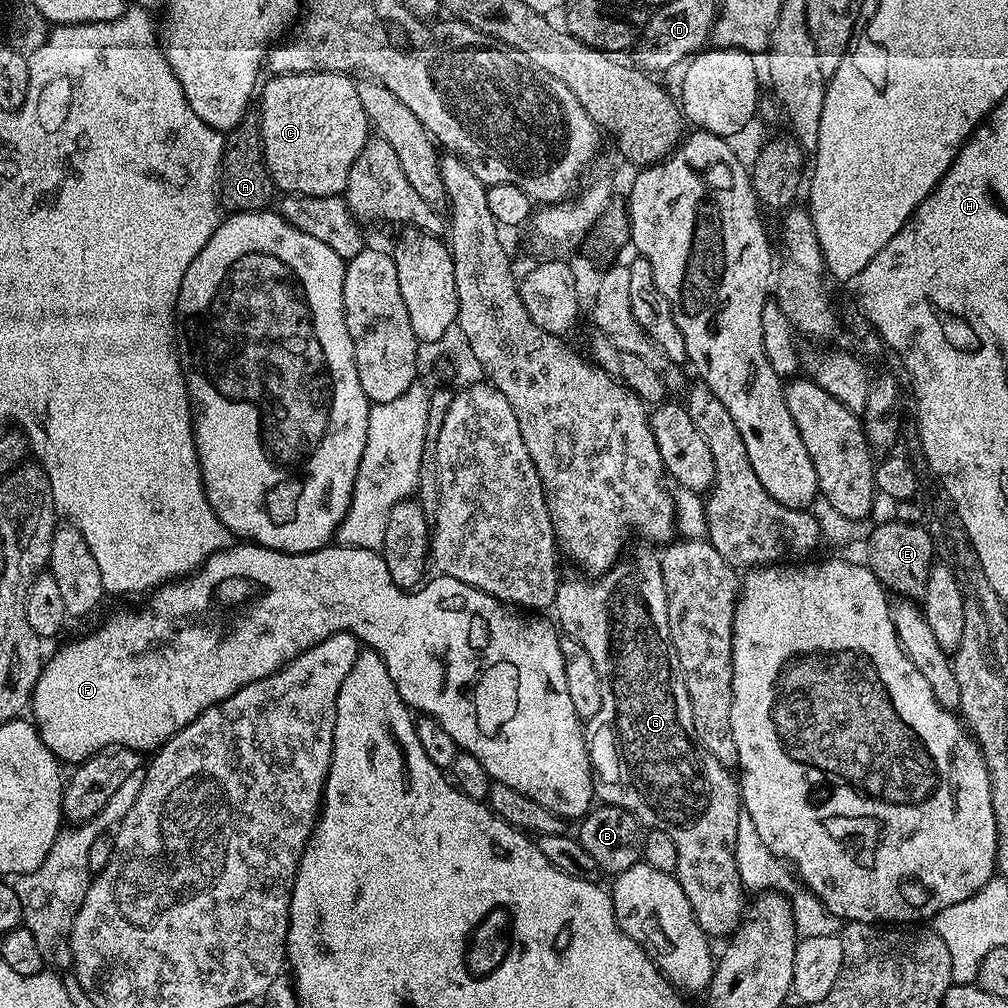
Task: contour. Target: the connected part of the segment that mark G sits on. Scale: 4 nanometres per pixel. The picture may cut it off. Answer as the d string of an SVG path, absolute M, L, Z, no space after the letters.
M651 547L640 548L633 556L625 555L617 560L611 570L597 575L587 584L584 580L564 580L561 579L556 585L556 603L554 605L555 623L559 631L565 636L572 636L590 654L590 659L594 661L594 666L598 670L598 682L602 682L602 707L598 709L598 714L586 728L586 743L588 746L588 759L592 761L594 773L594 796L600 804L617 804L619 808L630 810L634 818L638 818L645 829L657 828L666 830L670 834L670 839L674 841L674 847L678 849L678 866L674 873L677 882L686 890L686 899L690 902L690 910L694 910L694 918L698 926L710 938L716 936L731 937L732 933L740 927L746 916L746 900L744 895L746 889L744 883L740 881L738 874L738 862L736 861L736 839L738 838L738 818L742 814L742 801L740 798L740 786L737 777L702 742L698 742L696 731L694 730L694 718L690 710L690 698L686 694L686 682L682 678L682 670L678 662L678 654L674 650L674 642L670 638L670 622L668 621L668 607L666 606L666 590L662 582L662 570L660 569L659 555Z

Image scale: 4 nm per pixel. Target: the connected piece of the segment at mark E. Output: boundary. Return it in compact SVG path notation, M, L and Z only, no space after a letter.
M889 518L885 524L874 527L867 533L867 567L872 569L889 593L908 597L909 600L923 601L926 582L934 563L931 538L923 524L911 524Z

